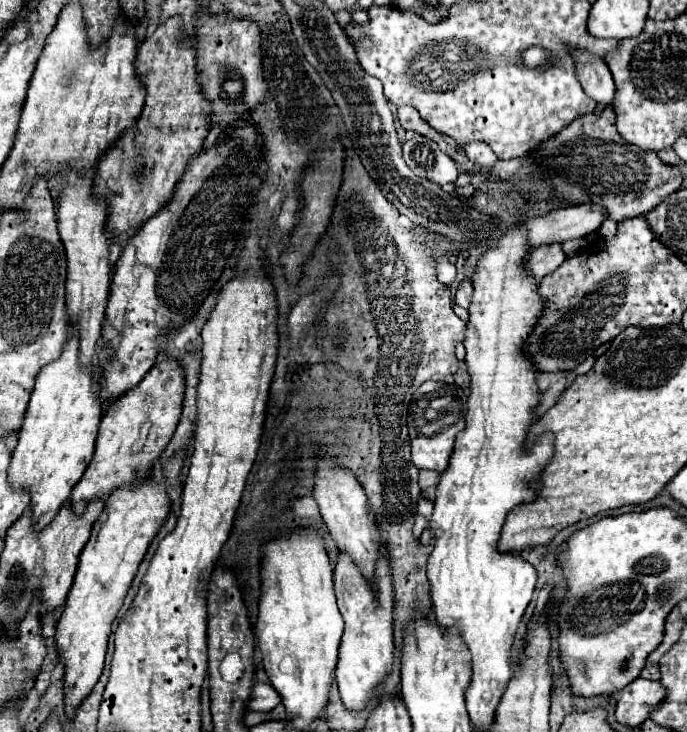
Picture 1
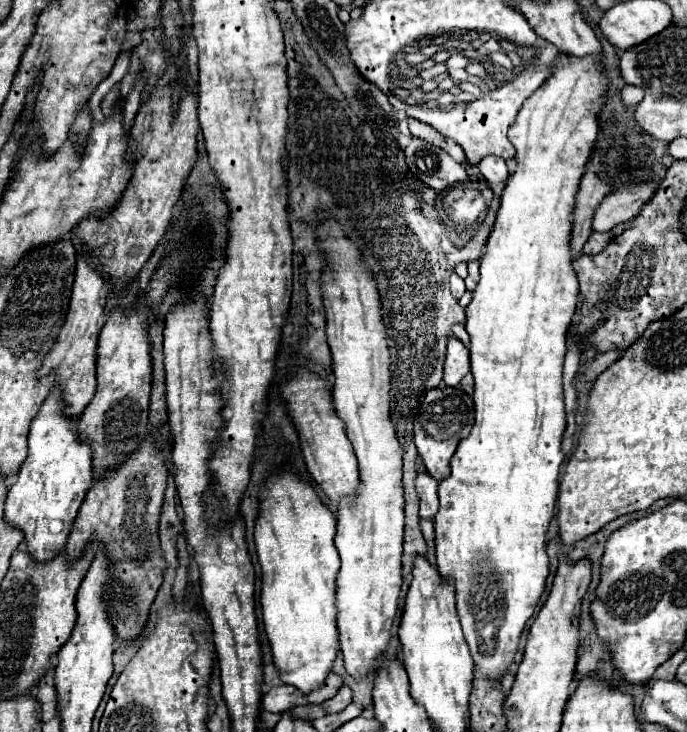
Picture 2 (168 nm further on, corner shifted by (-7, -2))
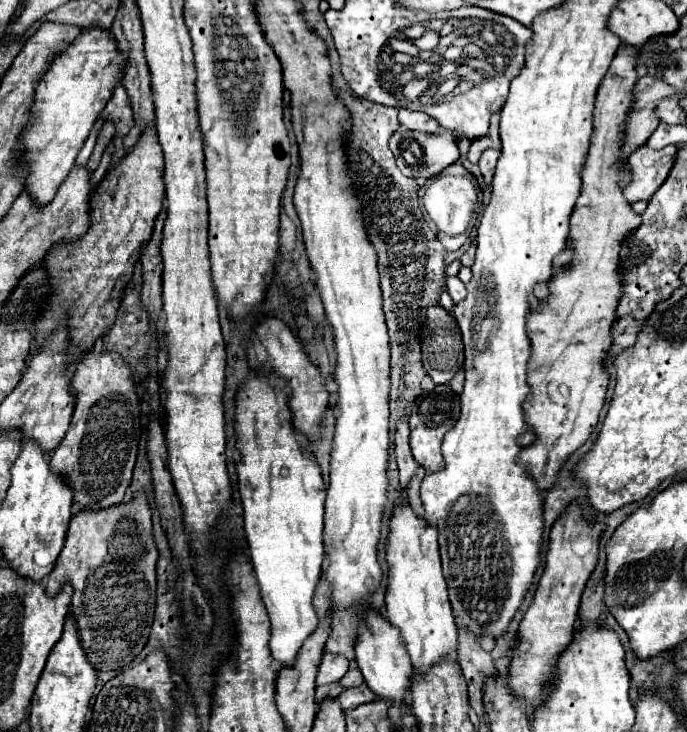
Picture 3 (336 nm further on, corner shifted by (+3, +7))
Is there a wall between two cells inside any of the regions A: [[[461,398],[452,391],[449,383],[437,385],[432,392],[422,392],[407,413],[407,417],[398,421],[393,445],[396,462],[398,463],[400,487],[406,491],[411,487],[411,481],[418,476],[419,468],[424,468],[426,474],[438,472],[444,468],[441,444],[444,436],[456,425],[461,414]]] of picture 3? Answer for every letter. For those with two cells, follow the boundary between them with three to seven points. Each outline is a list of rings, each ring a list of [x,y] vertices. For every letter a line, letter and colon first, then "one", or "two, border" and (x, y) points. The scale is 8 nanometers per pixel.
A: two, border (407, 416), (409, 429), (408, 444), (413, 459), (420, 466)

